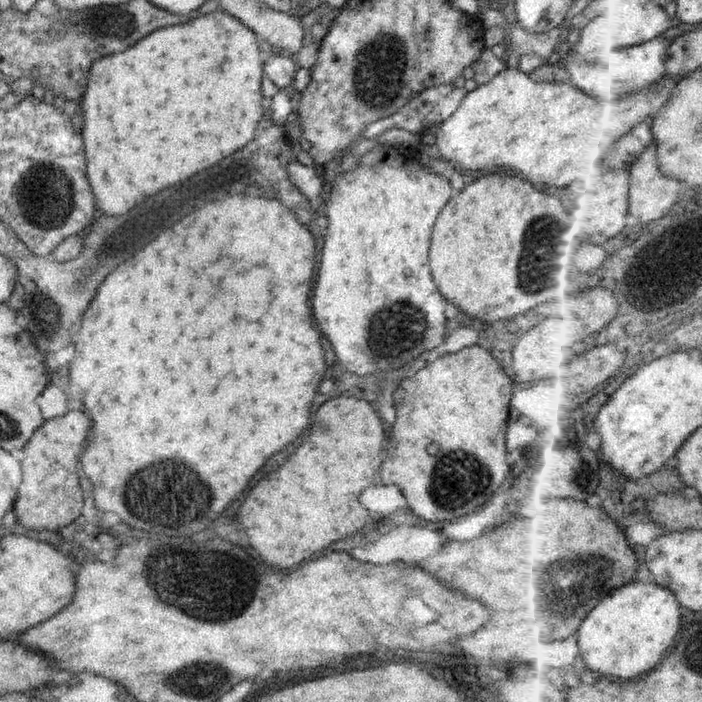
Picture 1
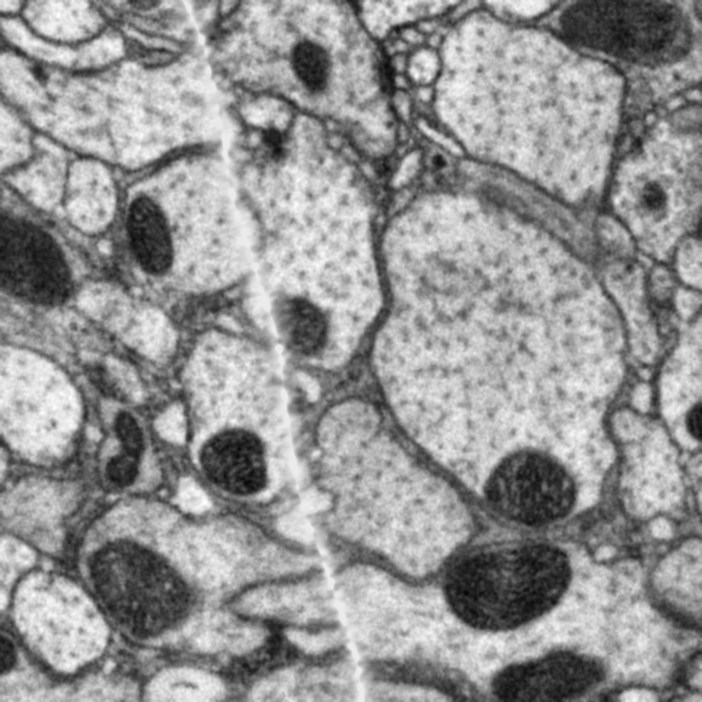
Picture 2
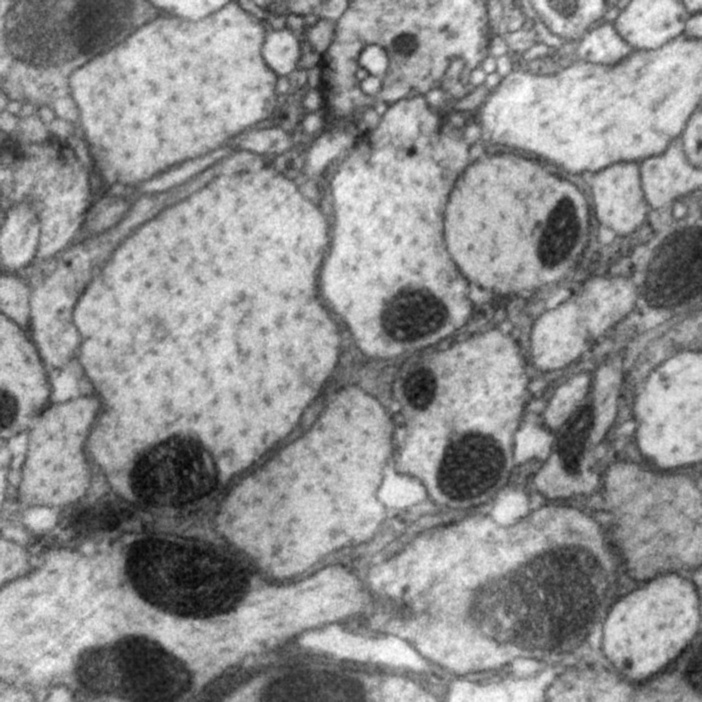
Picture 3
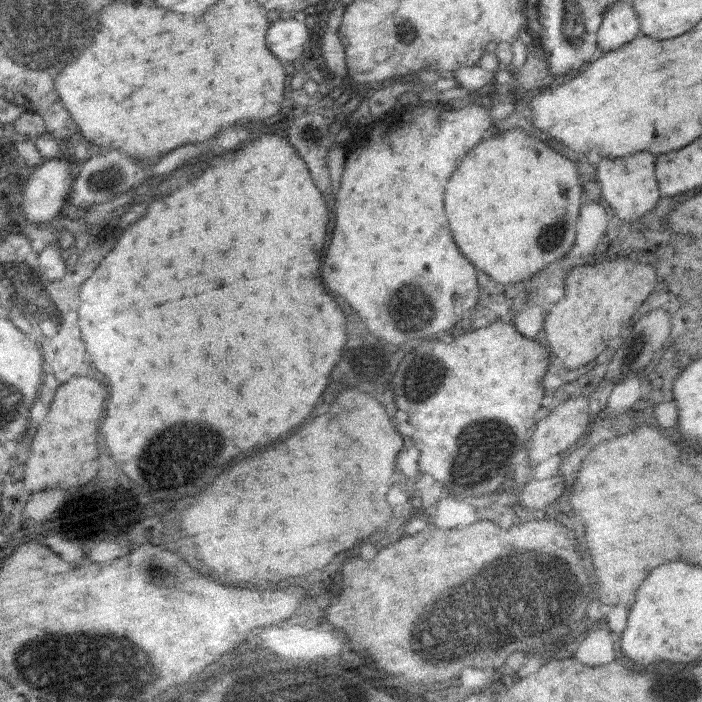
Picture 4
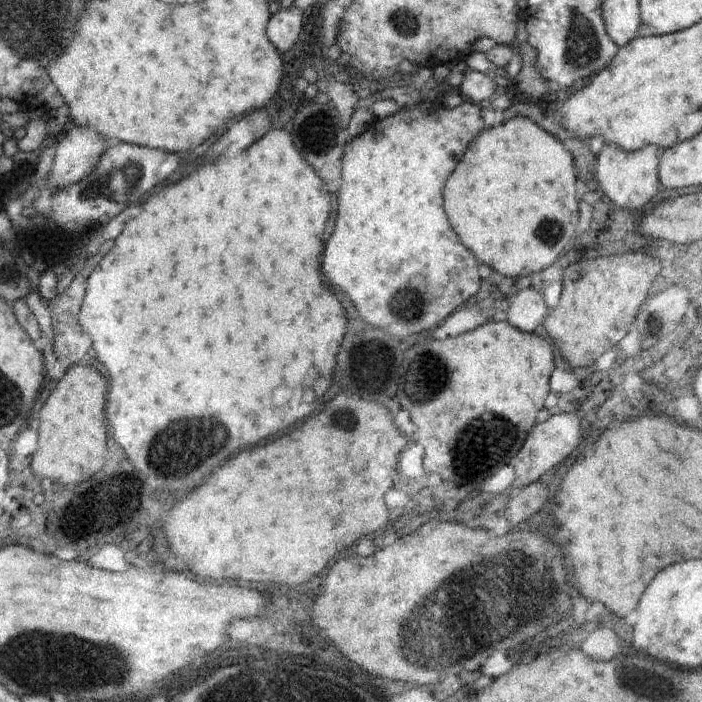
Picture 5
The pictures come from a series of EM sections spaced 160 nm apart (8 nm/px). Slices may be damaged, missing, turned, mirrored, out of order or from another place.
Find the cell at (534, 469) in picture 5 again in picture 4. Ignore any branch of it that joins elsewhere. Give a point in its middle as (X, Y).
(569, 423)

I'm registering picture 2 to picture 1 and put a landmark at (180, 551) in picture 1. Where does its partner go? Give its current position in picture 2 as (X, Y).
(522, 553)

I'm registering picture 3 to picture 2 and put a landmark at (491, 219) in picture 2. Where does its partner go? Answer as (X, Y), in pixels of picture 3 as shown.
(212, 212)

